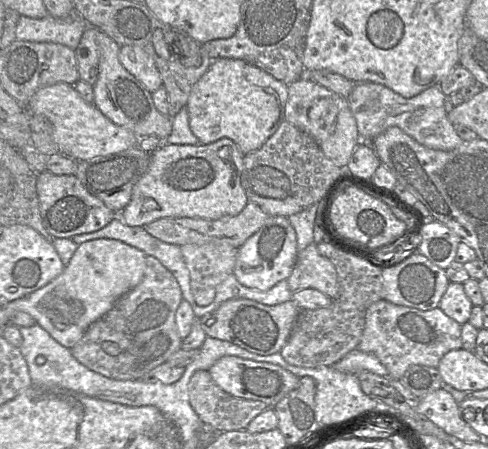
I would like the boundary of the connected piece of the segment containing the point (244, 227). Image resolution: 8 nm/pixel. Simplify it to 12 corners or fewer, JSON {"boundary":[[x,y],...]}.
{"boundary":[[248,202],[218,220],[160,218],[144,228],[178,246],[239,248],[268,215]]}

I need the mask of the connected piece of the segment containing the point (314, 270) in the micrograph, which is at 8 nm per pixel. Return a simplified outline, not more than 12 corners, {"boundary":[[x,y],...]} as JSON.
{"boundary":[[312,242],[300,251],[287,282],[292,293],[316,289],[338,298],[334,265]]}

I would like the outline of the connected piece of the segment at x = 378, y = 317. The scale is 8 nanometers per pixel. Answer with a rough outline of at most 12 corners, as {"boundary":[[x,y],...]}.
{"boundary":[[379,300],[356,349],[391,380],[437,368],[462,348],[461,326],[438,307]]}

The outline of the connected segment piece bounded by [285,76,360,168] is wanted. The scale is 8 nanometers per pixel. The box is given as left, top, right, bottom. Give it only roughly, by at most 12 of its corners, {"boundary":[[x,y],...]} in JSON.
{"boundary":[[303,76],[285,120],[347,168],[360,135],[346,97]]}

